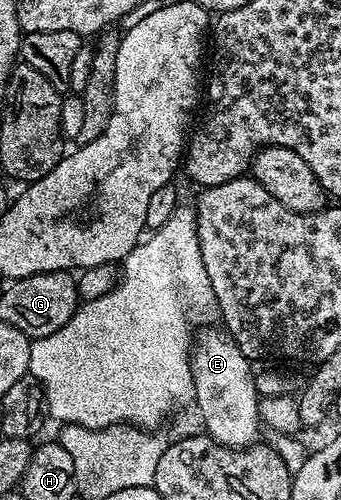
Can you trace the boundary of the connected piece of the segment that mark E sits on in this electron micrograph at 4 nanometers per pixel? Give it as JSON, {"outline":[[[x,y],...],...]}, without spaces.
{"outline":[[[218,330],[200,331],[191,347],[193,398],[205,421],[204,433],[214,438],[218,446],[252,446],[258,441],[257,429],[263,426],[262,411],[257,411],[255,370],[228,333]]]}

